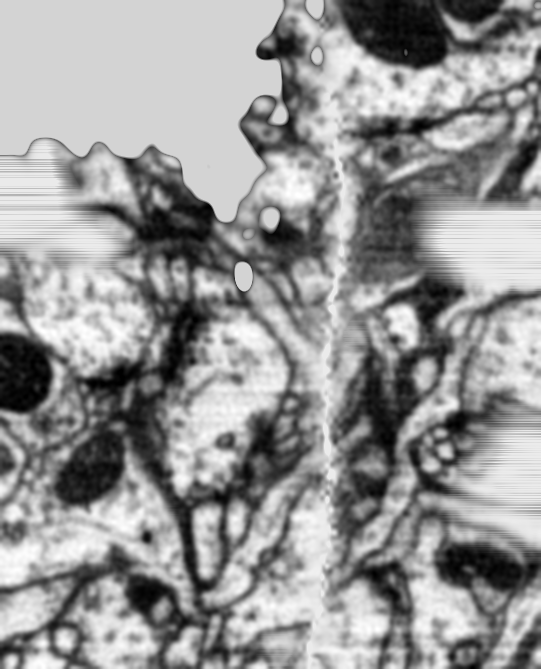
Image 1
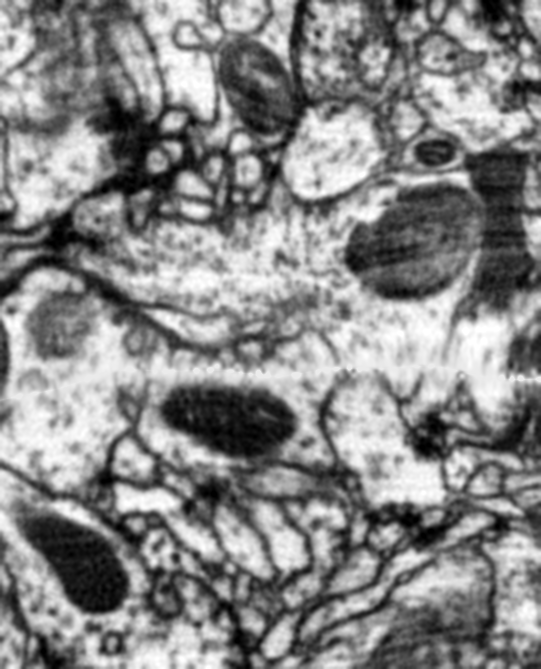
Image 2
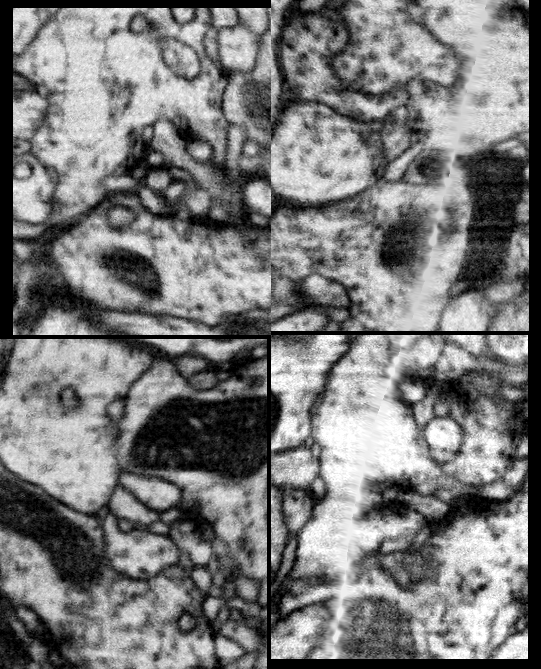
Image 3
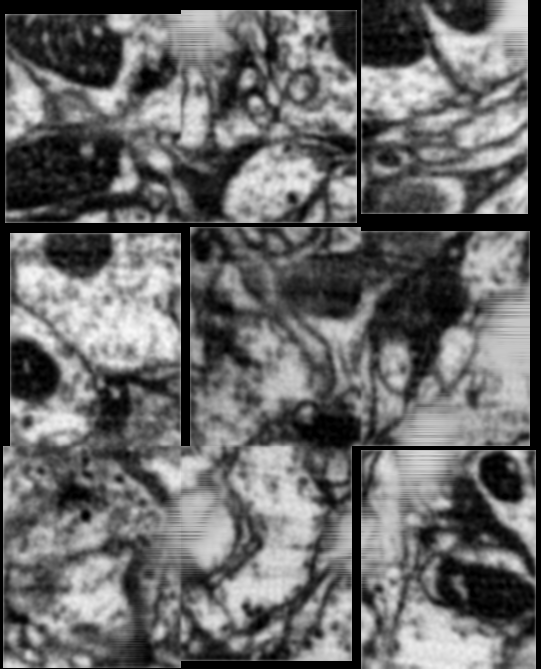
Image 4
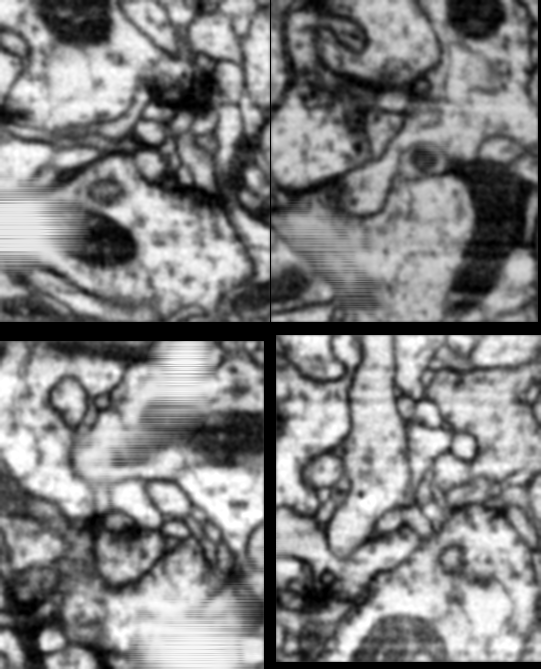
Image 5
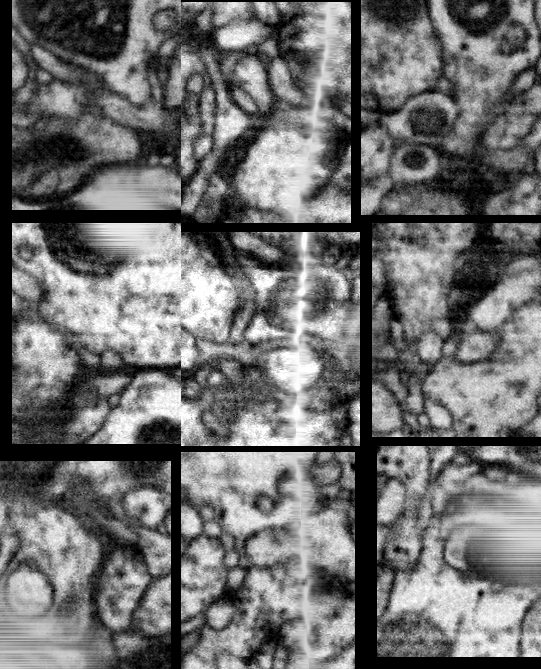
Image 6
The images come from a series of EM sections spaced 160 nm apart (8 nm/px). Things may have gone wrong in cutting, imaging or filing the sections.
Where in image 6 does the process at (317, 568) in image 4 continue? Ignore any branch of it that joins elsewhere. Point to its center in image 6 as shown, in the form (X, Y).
(390, 504)

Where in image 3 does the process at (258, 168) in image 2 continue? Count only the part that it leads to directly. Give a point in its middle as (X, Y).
(259, 195)

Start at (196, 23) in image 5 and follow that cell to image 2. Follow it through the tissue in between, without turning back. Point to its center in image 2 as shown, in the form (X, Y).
(244, 6)

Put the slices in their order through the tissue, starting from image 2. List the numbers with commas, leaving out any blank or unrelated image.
2, 3, 5, 6, 4, 1

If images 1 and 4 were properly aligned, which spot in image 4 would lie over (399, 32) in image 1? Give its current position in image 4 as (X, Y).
(380, 42)

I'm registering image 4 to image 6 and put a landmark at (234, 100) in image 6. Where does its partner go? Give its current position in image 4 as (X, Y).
(240, 112)

